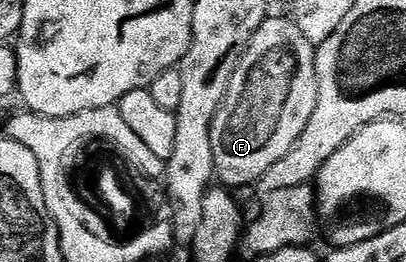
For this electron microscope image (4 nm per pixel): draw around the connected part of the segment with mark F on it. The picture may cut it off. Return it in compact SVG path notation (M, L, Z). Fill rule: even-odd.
M270 16L260 25L232 73L228 91L219 112L212 121L210 140L214 152L214 174L220 178L225 187L248 186L259 183L270 164L278 164L290 148L302 136L306 124L310 124L310 116L314 116L314 108L318 100L318 84L316 83L316 51L310 40L302 36L295 21L287 17Z

